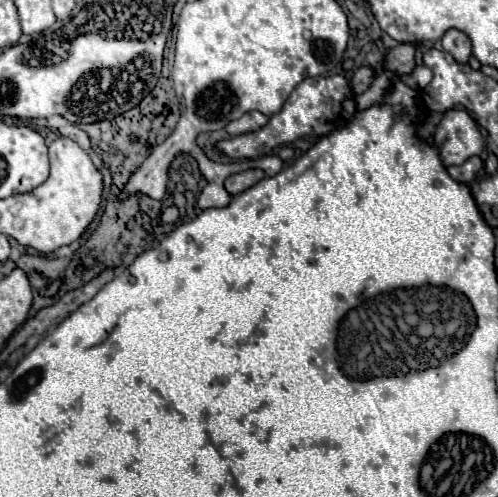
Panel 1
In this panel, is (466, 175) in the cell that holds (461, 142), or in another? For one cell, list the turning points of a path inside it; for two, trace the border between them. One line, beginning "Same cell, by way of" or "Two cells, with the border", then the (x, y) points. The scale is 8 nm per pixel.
Two cells, with the border (447, 167), (463, 164), (472, 156), (478, 155)

